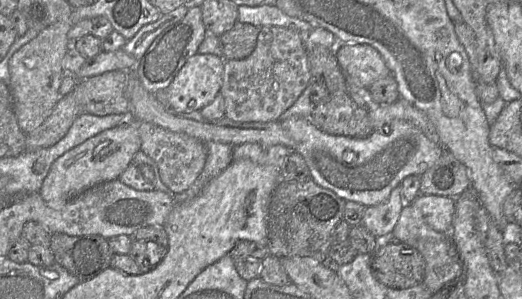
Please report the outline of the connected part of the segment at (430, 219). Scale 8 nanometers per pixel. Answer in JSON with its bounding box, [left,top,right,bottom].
[411,194,456,235]

